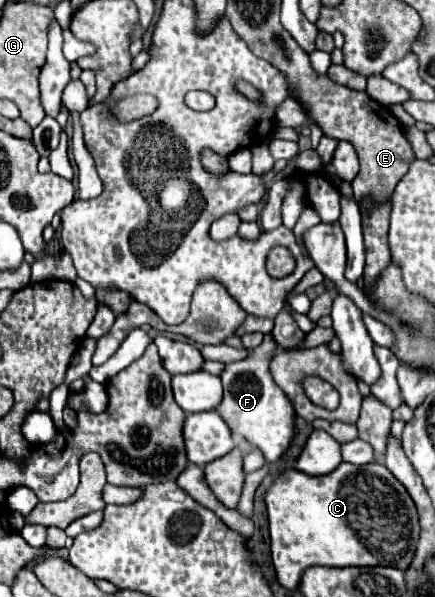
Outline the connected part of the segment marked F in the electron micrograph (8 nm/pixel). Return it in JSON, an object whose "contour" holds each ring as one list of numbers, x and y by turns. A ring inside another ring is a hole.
{"contour":[[265,334,263,342,249,350,249,356,225,366,221,374,223,382,223,402,217,408,221,418,227,422,231,432,247,438,255,448,259,448,267,462,279,462,289,450,297,432,297,414,289,396,275,384,269,364,277,342,273,334]]}

